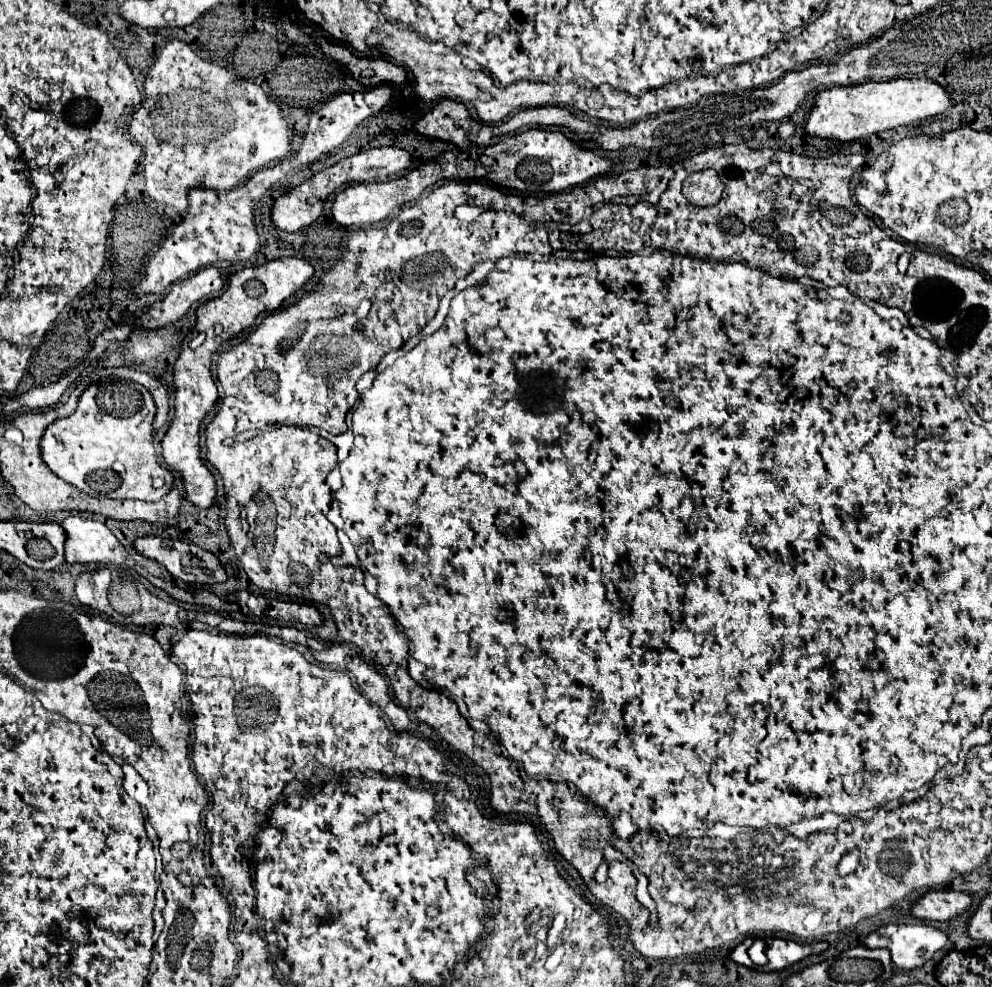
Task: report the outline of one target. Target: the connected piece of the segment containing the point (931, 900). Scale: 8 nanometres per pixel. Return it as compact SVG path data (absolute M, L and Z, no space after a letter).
M930 890L914 902L910 914L918 920L950 920L970 906L970 896L954 890Z

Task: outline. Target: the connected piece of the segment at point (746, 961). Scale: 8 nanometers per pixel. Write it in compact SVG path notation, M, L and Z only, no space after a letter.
M746 938L742 944L738 944L738 946L728 954L728 958L730 958L732 962L736 962L736 964L742 964L742 966L746 966L746 968L758 970L758 964L754 964L754 962L750 960L750 956L748 956L748 948L752 946L752 942L754 942L754 938Z

